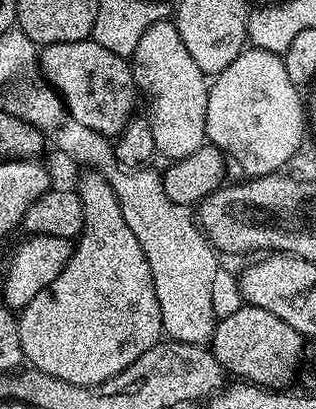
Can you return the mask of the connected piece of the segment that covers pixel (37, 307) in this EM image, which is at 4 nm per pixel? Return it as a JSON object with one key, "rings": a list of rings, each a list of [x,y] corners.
{"rings":[[[86,169],[82,174],[85,175],[75,183],[75,189],[83,204],[83,228],[76,239],[71,260],[67,260],[67,268],[63,268],[63,272],[20,311],[17,327],[24,361],[32,369],[47,372],[47,376],[55,376],[67,384],[94,386],[111,380],[111,376],[139,360],[147,348],[162,341],[163,331],[159,300],[151,280],[151,264],[147,264],[143,248],[139,248],[139,240],[135,240],[135,232],[127,228],[123,208],[119,208],[111,184],[96,170]]]}

